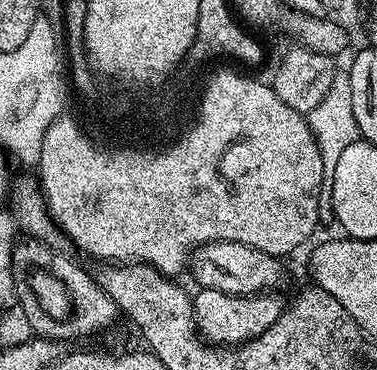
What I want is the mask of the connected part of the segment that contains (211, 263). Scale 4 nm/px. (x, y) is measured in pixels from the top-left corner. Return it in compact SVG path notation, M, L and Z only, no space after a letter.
M215 240L213 244L203 244L190 257L190 272L200 288L213 288L227 296L255 296L276 290L284 280L284 268L277 257L262 250L254 250L242 242Z

